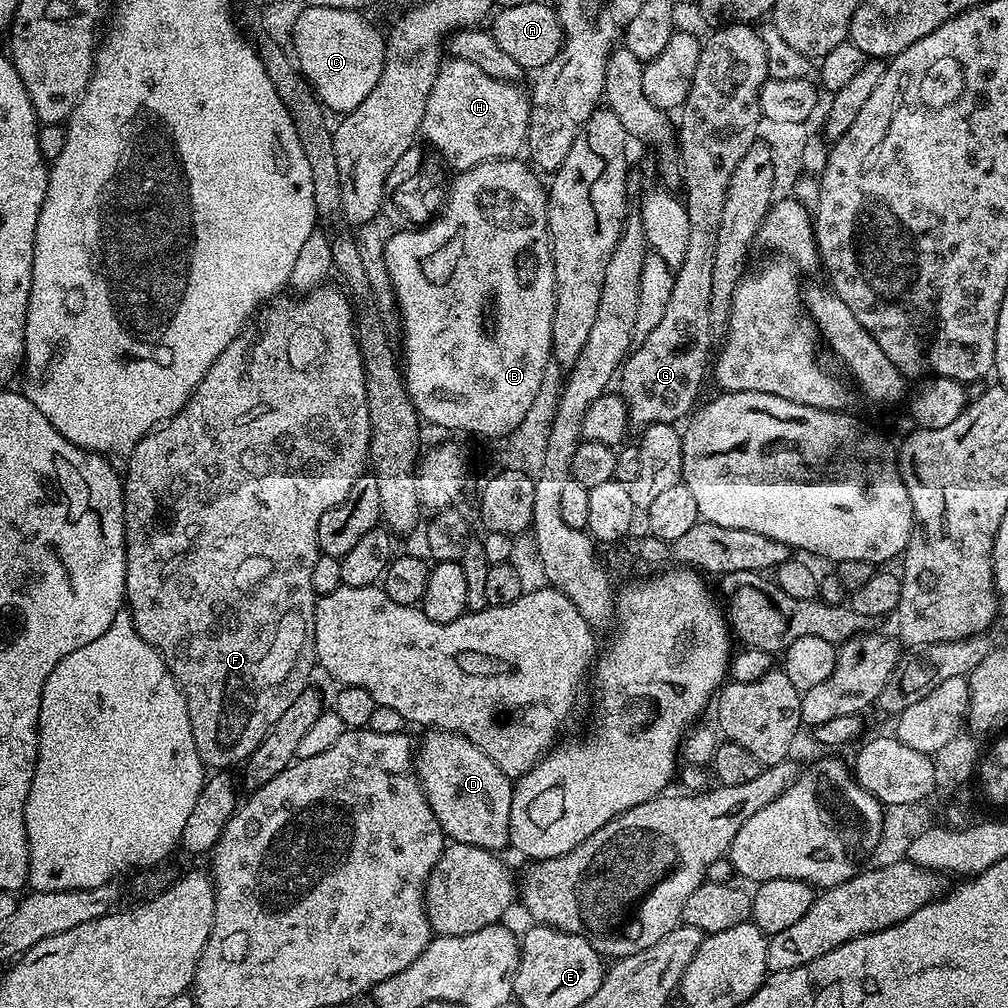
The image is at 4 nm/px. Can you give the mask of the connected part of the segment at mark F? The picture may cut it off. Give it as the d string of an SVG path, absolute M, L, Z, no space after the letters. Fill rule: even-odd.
M318 287L313 292L296 298L296 301L292 301L291 298L293 299L293 297L288 294L281 294L267 301L257 311L247 331L237 336L234 342L230 342L230 346L226 346L226 350L222 350L222 354L216 359L214 366L210 366L210 370L206 370L202 382L198 382L198 386L192 391L192 396L186 402L186 406L182 411L176 416L173 416L171 420L161 424L159 428L143 436L137 442L132 453L126 457L128 469L123 469L122 472L122 483L124 485L124 553L126 554L126 586L124 587L124 591L126 593L126 604L130 609L130 615L136 627L136 633L147 644L156 648L160 657L166 662L168 669L171 670L172 677L177 680L180 684L180 689L184 691L186 706L188 707L190 722L192 723L194 742L200 755L200 761L212 770L228 770L231 769L231 764L243 765L247 761L248 756L254 754L254 750L258 750L262 738L268 736L268 732L274 726L274 722L278 722L278 718L282 718L283 712L294 702L294 698L298 698L298 694L302 694L307 681L304 679L311 674L312 664L314 668L314 661L316 660L314 618L316 617L316 602L318 597L312 585L312 575L314 574L314 562L318 562L318 558L322 554L318 546L318 522L326 510L338 506L338 502L342 502L346 498L346 494L350 494L350 490L354 486L356 479L365 475L366 468L364 468L364 463L367 465L370 460L371 422L368 417L362 354L359 352L359 342L356 340L356 319L353 316L352 303L348 296L339 287L337 287L338 289L328 287Z

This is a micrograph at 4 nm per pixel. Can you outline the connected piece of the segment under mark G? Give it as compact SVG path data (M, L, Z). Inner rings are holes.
M737 22L725 24L713 31L716 33L706 40L700 49L698 70L694 70L690 94L679 113L681 116L680 124L678 120L678 174L682 180L684 178L682 199L690 218L690 239L686 246L686 258L675 271L670 302L666 302L666 311L662 314L661 321L628 353L618 373L618 392L624 397L628 407L628 418L633 425L676 424L680 419L683 421L697 407L701 399L700 391L704 388L704 375L707 372L709 375L710 372L710 357L714 352L714 333L710 322L710 290L714 290L714 254L718 250L718 226L722 226L722 206L726 202L726 190L730 174L734 174L734 166L738 166L738 162L746 158L746 150L750 150L750 146L754 146L754 142L761 135L760 91L764 83L770 79L764 37L752 28L755 27L751 23Z

